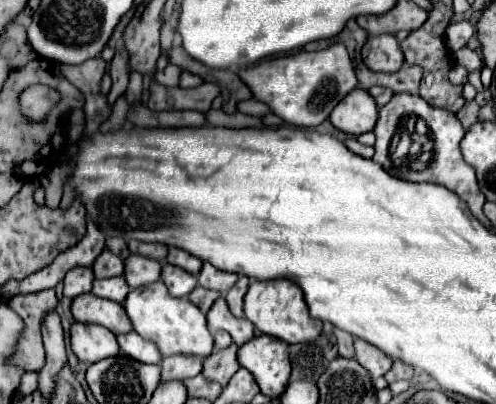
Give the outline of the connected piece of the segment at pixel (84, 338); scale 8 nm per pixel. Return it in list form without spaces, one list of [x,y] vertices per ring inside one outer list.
[[[71,325],[71,349],[79,357],[79,361],[95,363],[105,357],[113,357],[119,353],[119,345],[113,333],[101,325]]]

